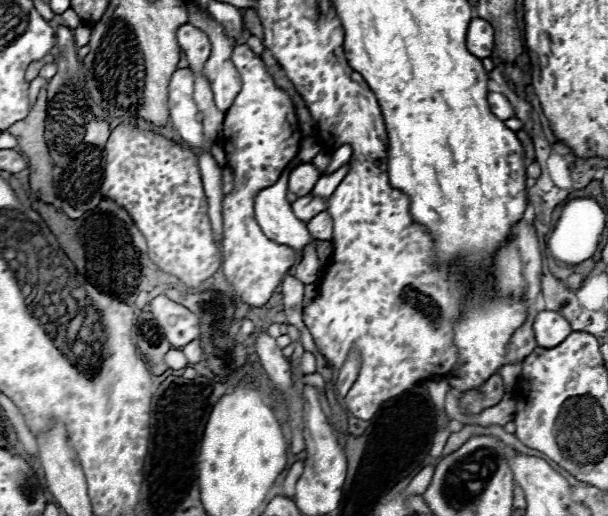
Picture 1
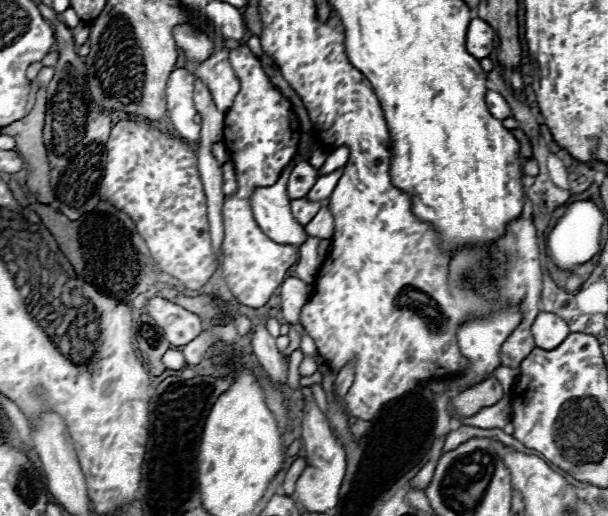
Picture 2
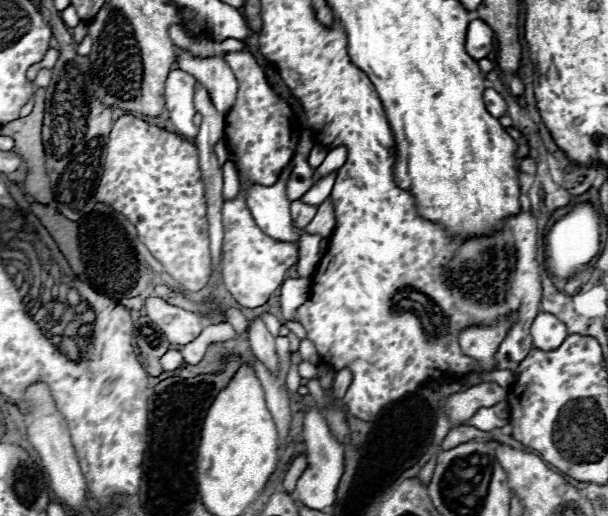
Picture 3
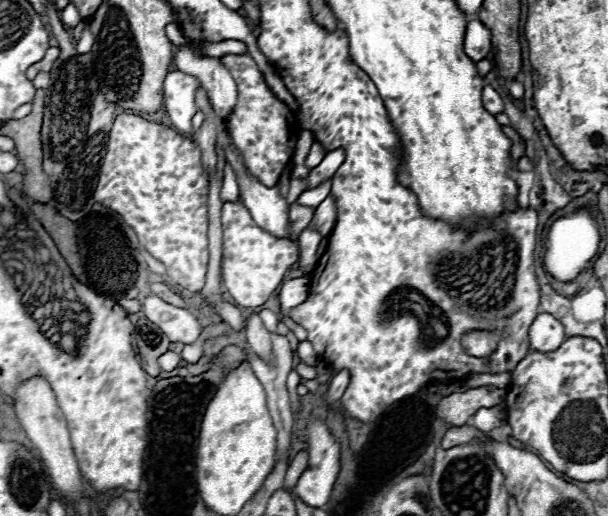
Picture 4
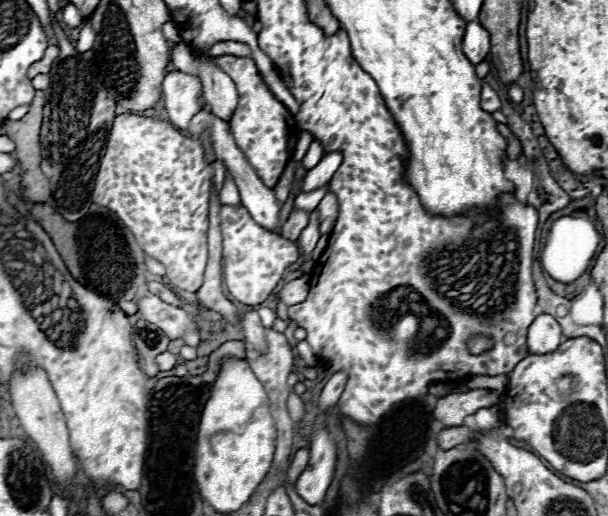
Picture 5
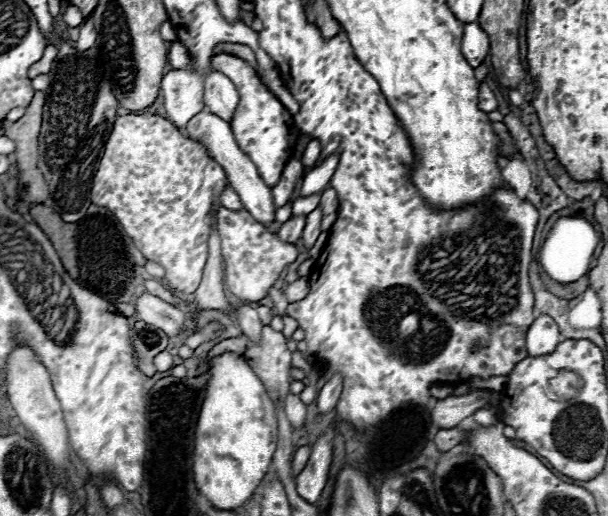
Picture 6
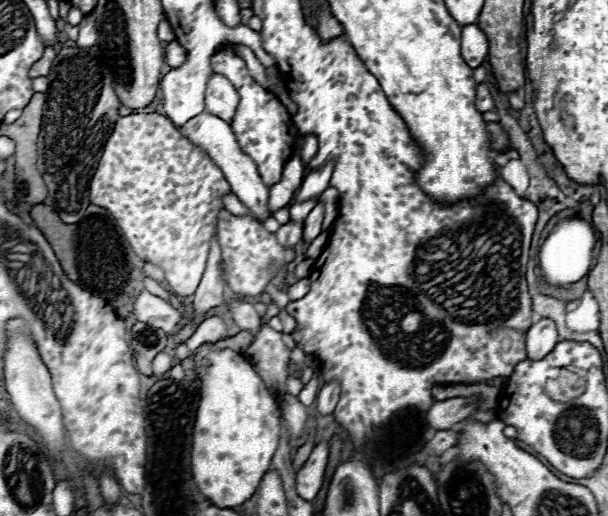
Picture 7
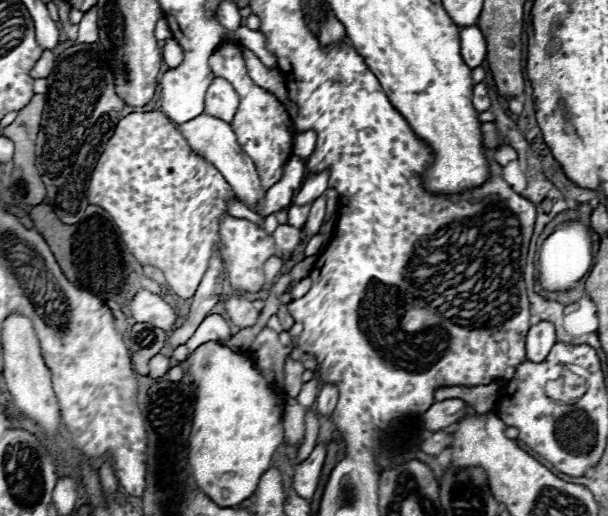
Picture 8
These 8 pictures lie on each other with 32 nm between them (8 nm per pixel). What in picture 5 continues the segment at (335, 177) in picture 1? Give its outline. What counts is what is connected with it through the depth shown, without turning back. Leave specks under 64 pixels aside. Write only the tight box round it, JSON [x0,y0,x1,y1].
[294,186,328,212]

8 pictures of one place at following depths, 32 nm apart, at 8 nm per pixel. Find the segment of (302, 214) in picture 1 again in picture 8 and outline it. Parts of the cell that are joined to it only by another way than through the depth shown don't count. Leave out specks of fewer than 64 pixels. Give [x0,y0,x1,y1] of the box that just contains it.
[272,224,300,258]

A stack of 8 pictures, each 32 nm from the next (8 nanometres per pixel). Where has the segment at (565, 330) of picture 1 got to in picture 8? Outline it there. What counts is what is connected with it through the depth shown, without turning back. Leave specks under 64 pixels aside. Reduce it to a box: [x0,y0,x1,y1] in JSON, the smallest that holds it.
[526,320,556,362]

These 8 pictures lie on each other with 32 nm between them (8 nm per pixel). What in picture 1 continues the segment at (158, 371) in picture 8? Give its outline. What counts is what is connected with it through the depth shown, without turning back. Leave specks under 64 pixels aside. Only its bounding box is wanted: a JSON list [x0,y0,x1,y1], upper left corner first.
[164,350,188,370]

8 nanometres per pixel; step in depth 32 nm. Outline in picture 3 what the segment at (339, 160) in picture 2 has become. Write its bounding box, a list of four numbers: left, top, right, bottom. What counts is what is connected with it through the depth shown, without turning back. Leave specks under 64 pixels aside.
[312,146,346,184]

